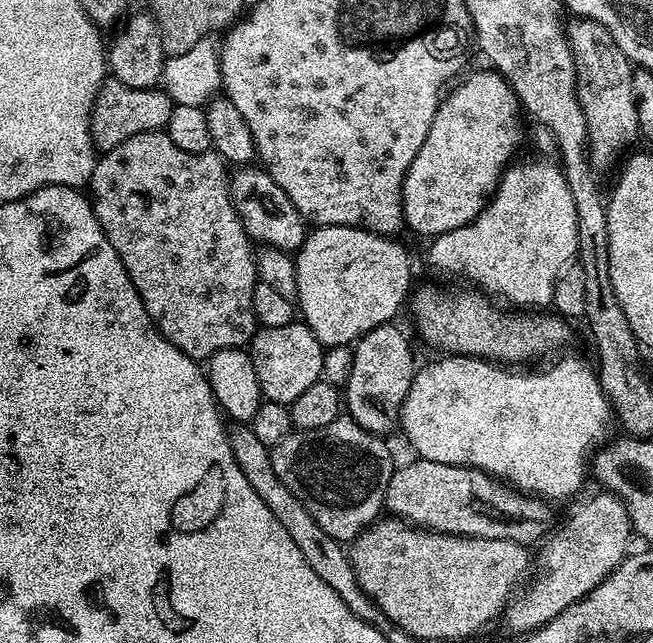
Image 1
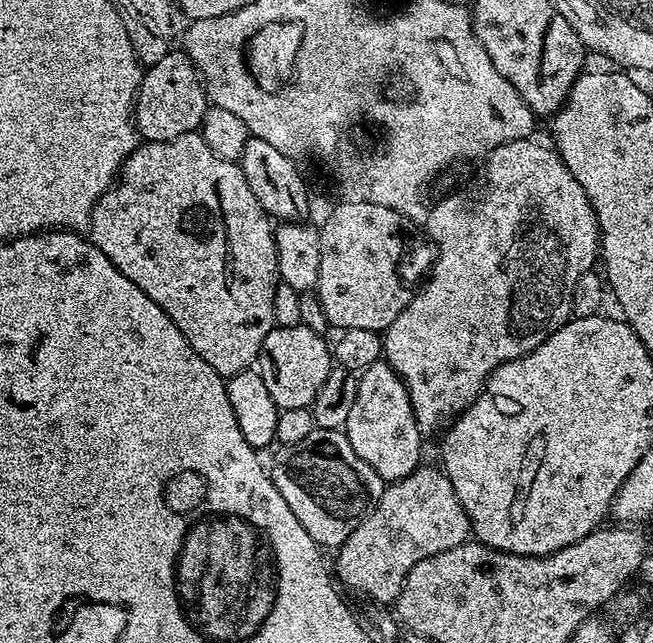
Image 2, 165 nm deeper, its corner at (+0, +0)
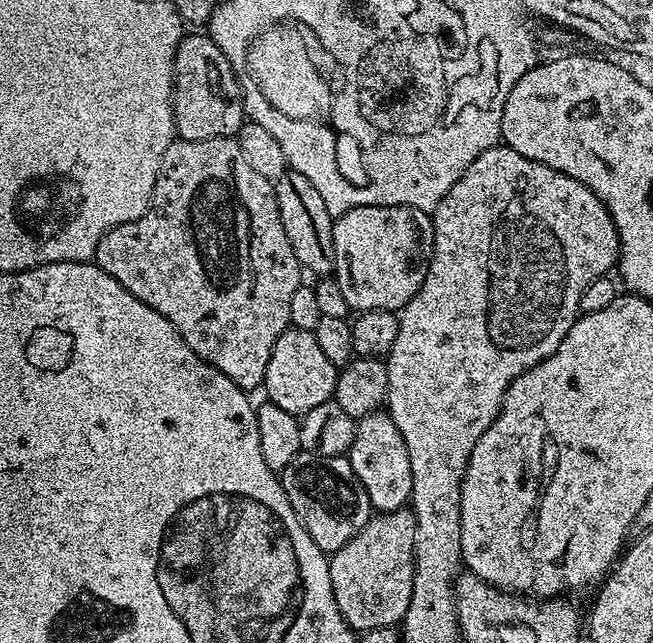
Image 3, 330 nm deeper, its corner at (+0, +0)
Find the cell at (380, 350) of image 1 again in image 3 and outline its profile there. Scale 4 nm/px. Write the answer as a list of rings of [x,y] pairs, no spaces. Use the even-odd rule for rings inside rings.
[[[387,411],[372,412],[358,421],[354,442],[348,447],[346,455],[354,474],[358,474],[358,482],[362,482],[376,512],[393,512],[405,507],[411,501],[410,454],[406,454],[406,442],[402,442],[402,434],[398,434],[398,426],[394,426],[394,418],[389,416]]]

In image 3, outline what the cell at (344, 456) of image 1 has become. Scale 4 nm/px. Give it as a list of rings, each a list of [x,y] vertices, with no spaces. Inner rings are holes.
[[[301,450],[279,473],[280,485],[284,488],[286,498],[294,510],[294,514],[302,522],[306,534],[314,538],[314,542],[326,554],[337,552],[374,514],[374,509],[362,482],[358,482],[358,474],[350,466],[347,455],[319,456],[313,452]]]

